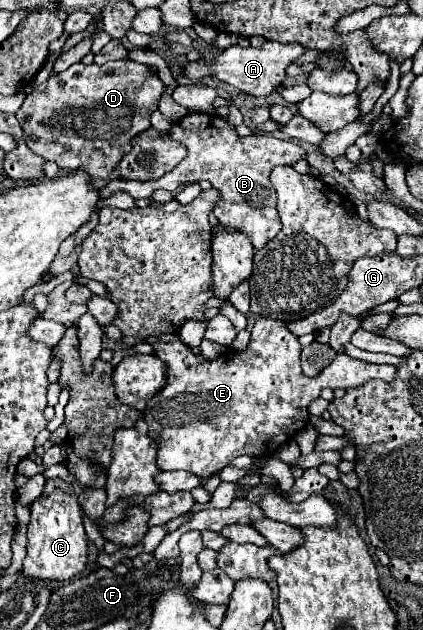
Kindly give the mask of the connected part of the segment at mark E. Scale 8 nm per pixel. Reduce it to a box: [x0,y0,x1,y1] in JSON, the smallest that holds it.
[144,317,398,479]

